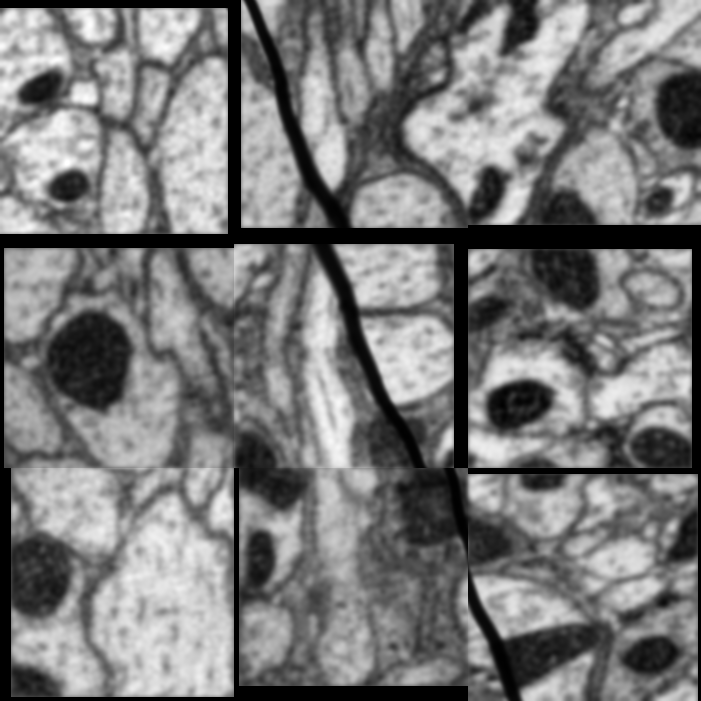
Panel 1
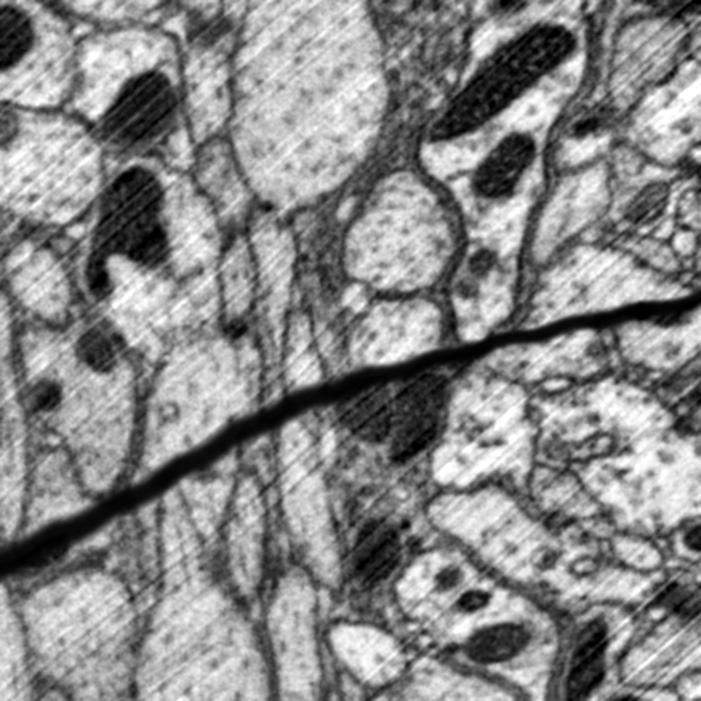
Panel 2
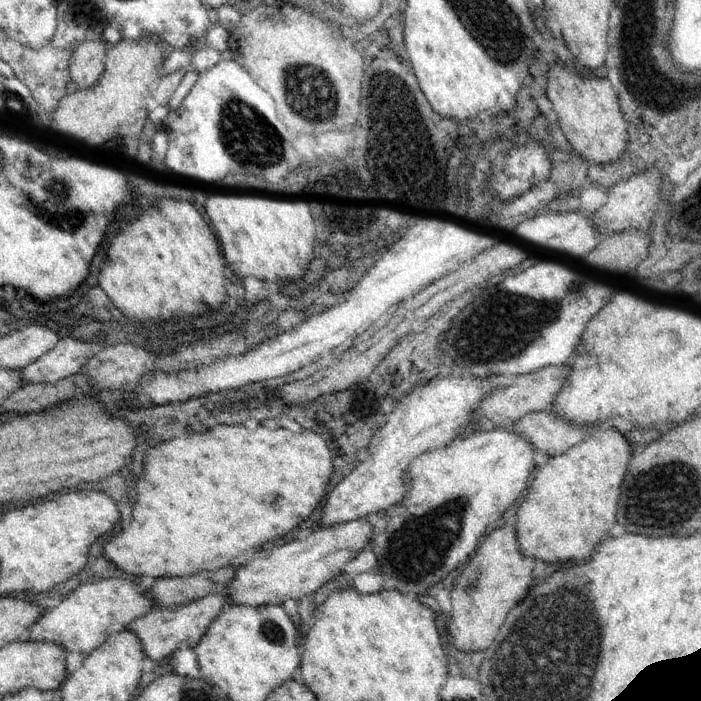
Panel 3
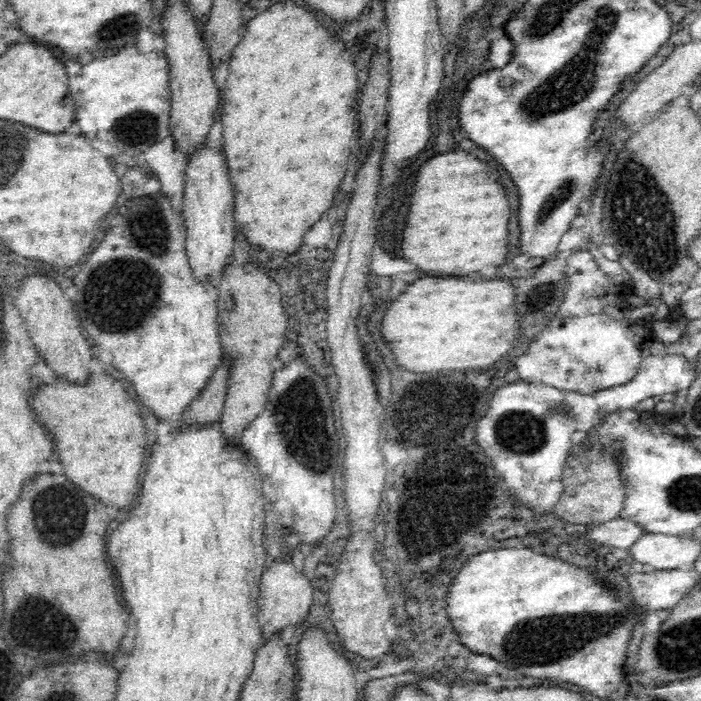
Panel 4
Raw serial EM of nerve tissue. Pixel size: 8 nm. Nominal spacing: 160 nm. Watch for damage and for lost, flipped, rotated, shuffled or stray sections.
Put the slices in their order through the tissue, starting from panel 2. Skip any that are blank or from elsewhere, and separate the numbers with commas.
2, 4, 1, 3

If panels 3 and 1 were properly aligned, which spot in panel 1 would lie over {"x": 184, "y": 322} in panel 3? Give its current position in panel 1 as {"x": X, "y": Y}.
{"x": 343, "y": 250}

